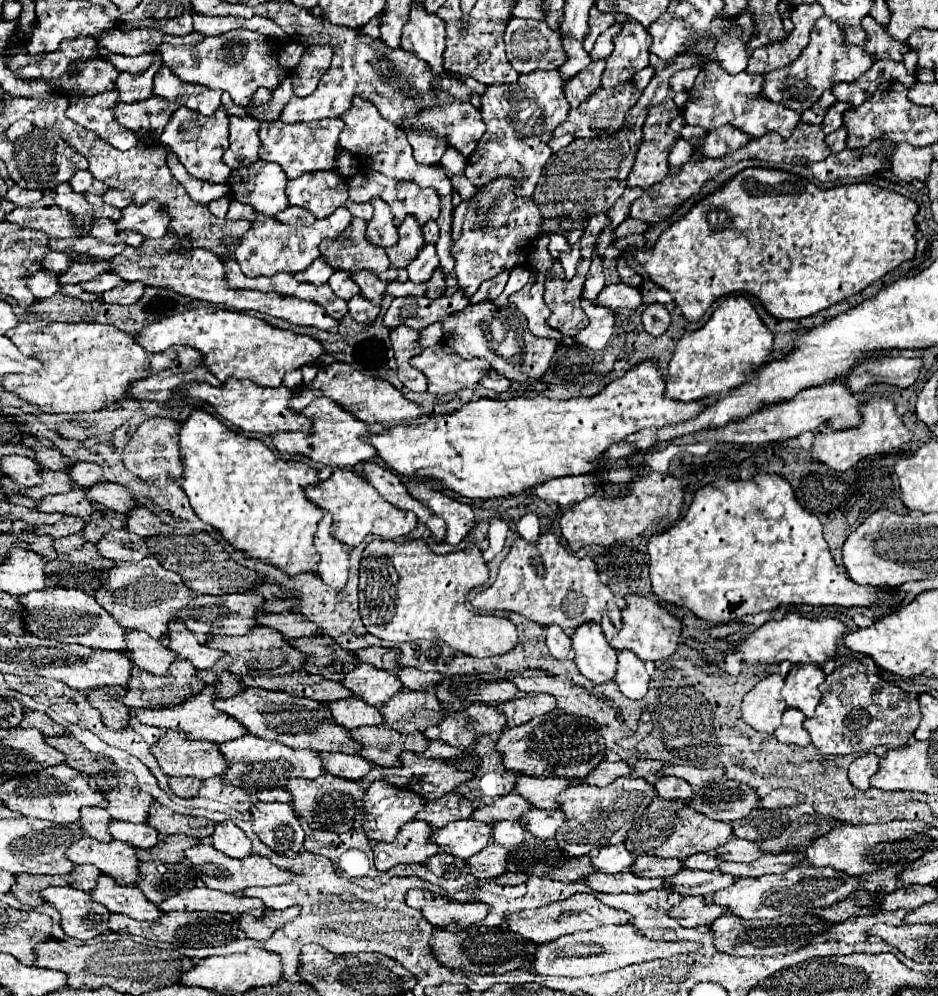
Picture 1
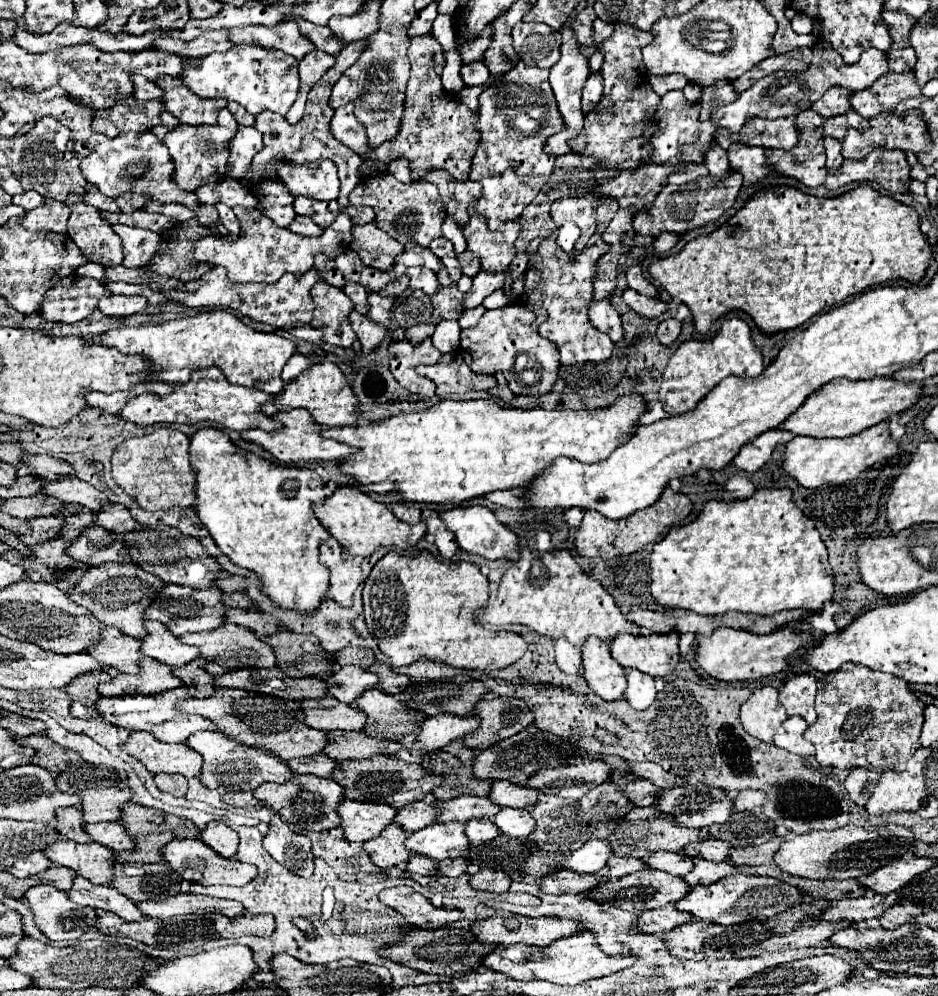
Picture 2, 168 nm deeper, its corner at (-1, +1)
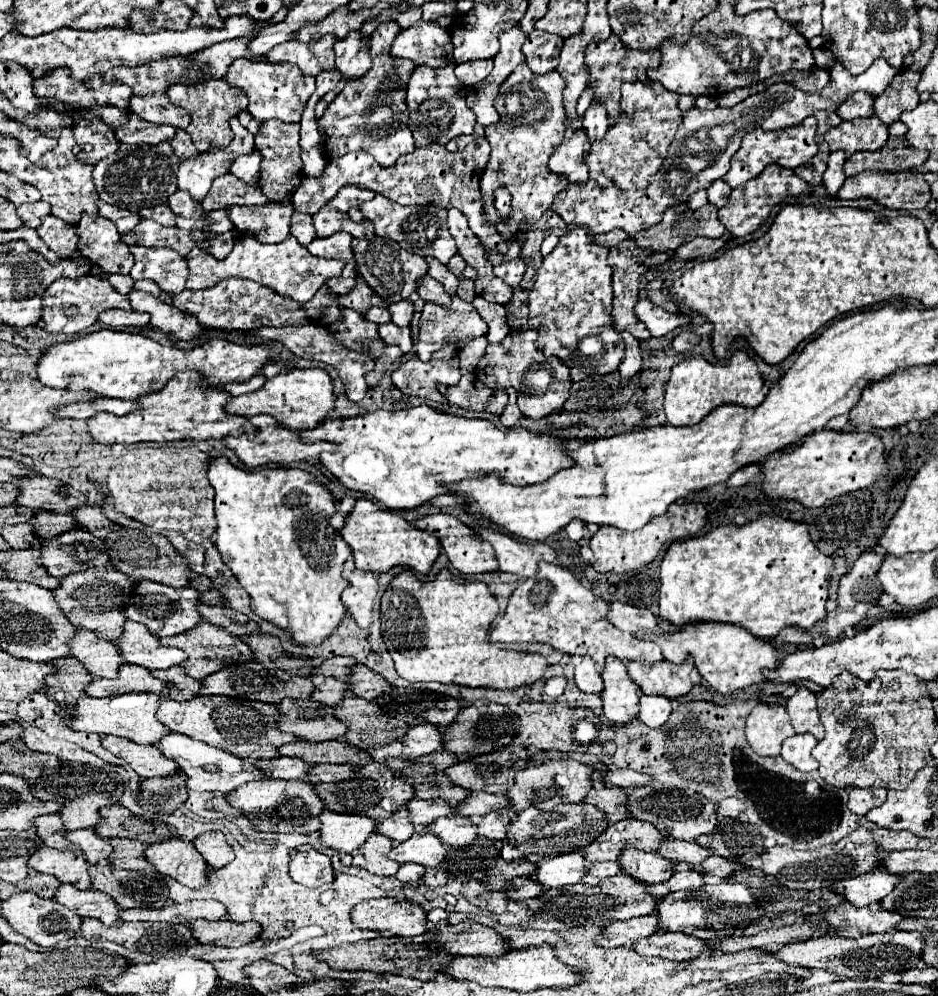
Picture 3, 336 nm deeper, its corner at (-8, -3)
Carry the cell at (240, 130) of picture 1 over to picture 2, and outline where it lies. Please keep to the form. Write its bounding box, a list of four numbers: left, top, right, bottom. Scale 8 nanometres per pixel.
[228,127,262,179]

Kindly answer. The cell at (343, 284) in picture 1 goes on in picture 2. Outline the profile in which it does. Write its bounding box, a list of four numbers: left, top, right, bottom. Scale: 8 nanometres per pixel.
[342,283,370,315]

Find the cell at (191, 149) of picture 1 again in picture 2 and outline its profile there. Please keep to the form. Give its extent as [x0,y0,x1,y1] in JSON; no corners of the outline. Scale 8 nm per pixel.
[162,109,238,191]

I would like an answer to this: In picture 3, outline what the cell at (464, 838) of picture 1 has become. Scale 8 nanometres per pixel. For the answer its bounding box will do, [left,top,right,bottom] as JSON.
[389,833,447,867]

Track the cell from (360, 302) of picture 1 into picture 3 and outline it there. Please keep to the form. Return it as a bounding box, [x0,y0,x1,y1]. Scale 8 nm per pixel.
[367,345,401,387]

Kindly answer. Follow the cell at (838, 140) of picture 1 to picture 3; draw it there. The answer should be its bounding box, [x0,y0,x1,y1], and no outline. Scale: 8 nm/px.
[823,151,845,195]

